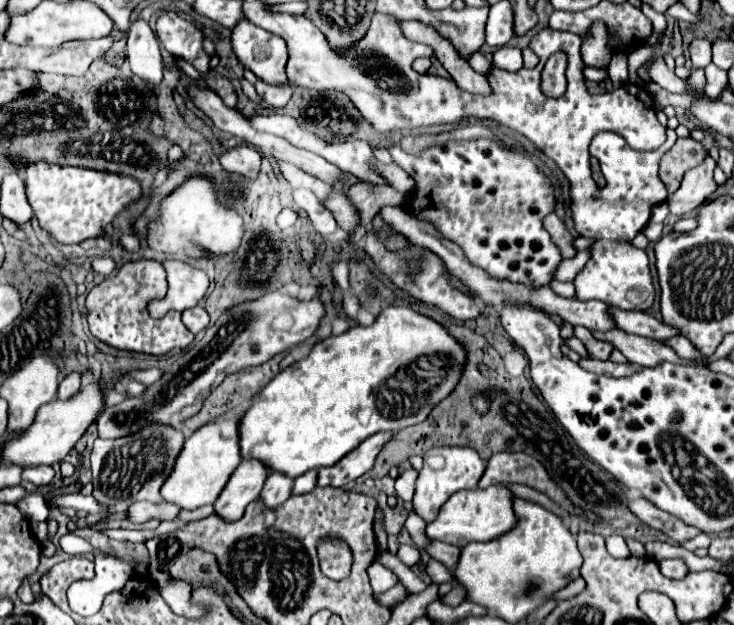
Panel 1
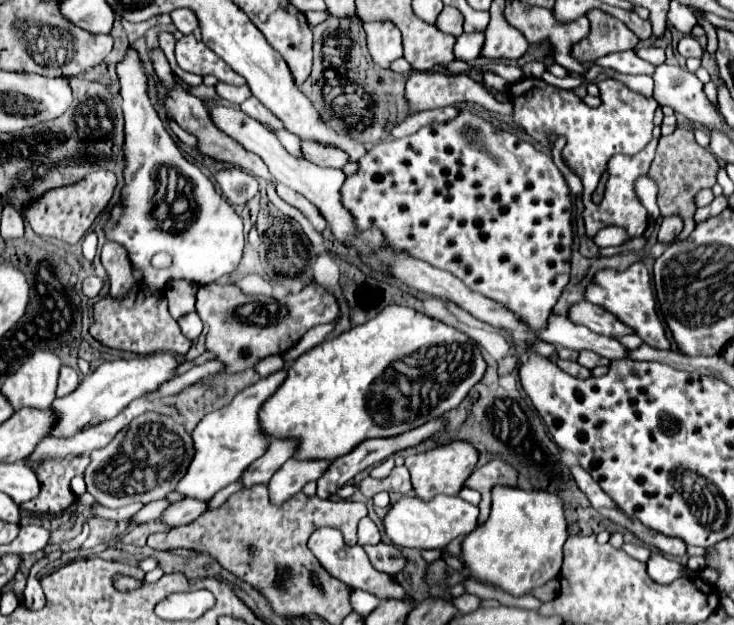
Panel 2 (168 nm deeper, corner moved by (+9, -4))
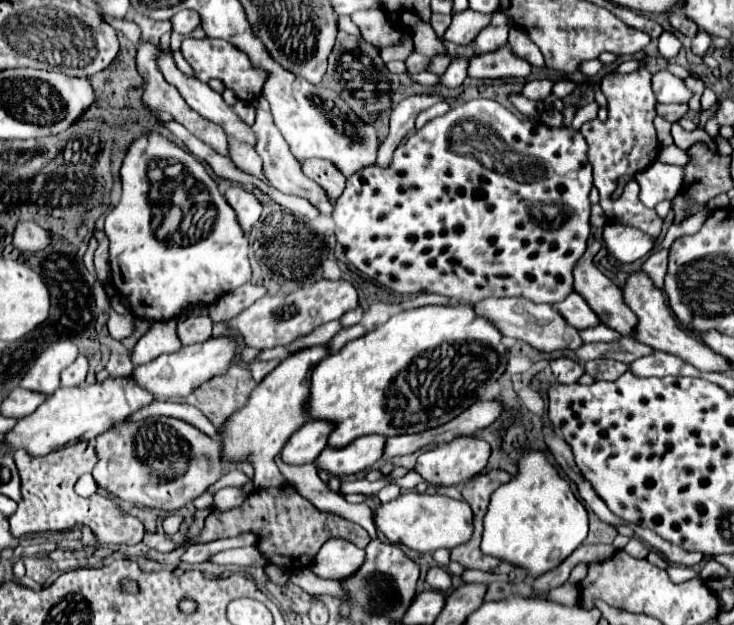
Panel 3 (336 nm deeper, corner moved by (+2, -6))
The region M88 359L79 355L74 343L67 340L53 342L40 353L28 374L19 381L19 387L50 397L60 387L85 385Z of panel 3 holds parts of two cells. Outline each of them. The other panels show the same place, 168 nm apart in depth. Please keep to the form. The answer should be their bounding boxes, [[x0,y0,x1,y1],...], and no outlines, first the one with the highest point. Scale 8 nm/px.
[[19,340,79,397],[61,355,88,387]]

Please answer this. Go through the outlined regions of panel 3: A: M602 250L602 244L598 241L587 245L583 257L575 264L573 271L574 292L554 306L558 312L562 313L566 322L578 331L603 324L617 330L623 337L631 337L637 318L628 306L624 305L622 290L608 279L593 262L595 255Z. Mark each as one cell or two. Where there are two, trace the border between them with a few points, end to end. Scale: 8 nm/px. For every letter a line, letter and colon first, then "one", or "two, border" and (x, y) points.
A: two, border (574, 292), (576, 291), (585, 300), (601, 323)

